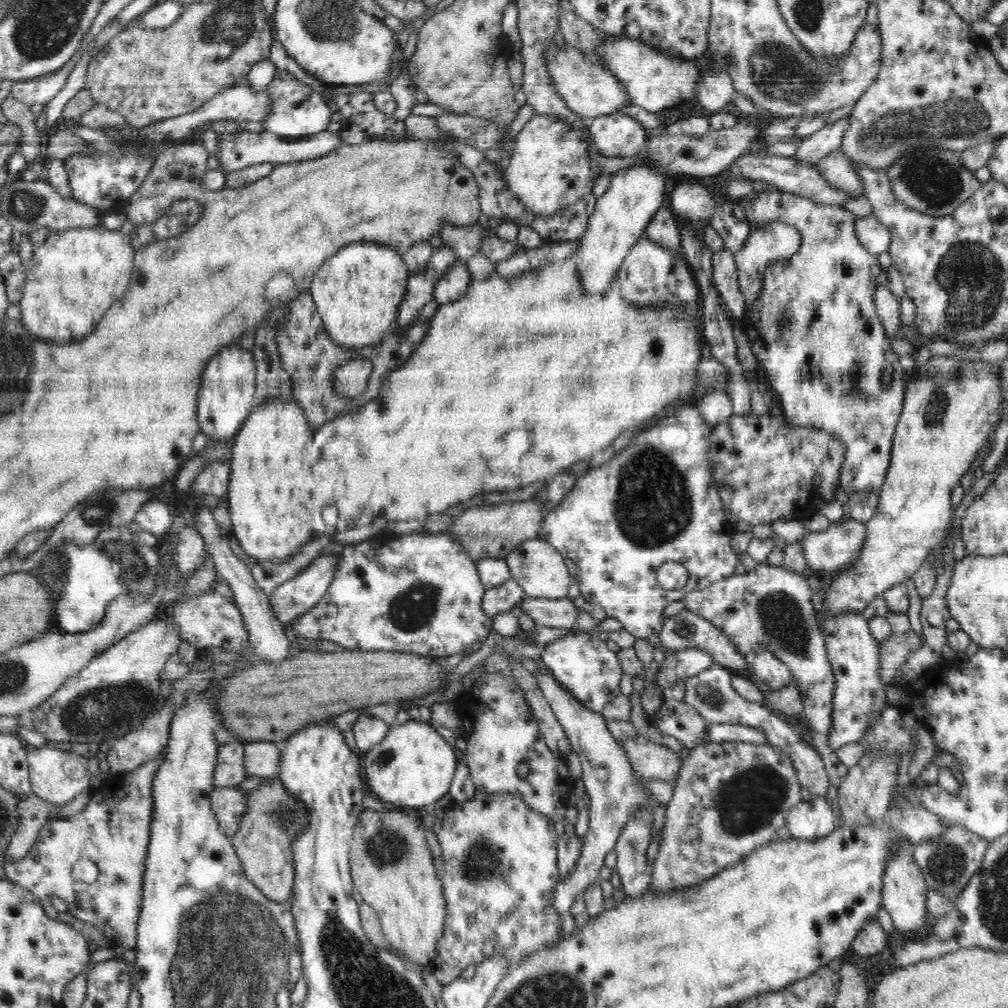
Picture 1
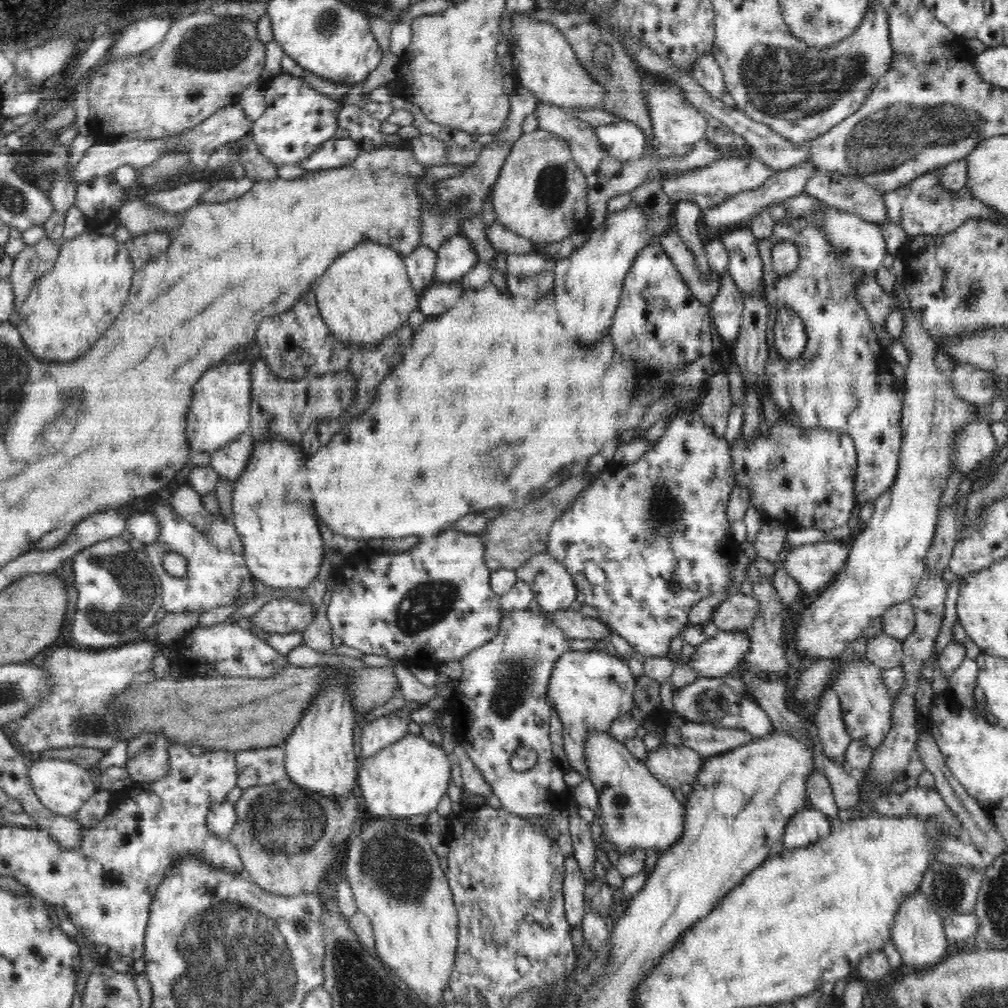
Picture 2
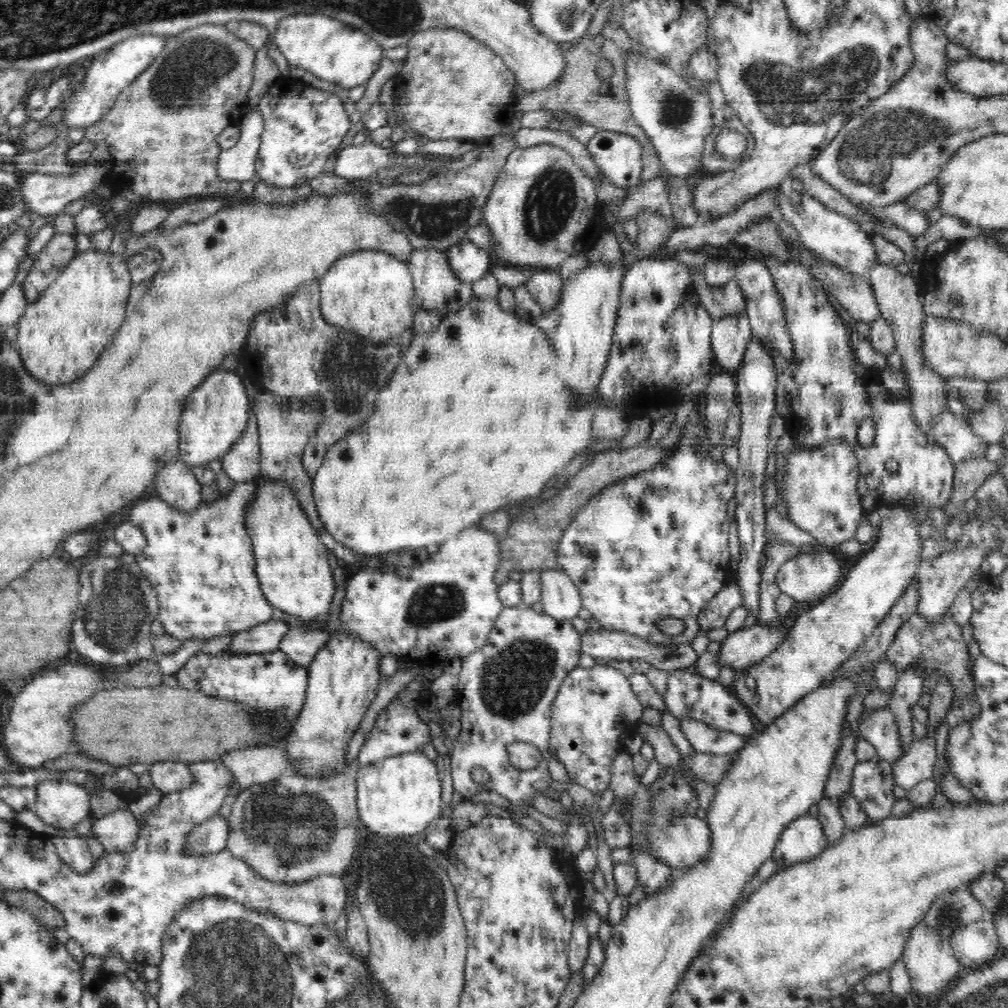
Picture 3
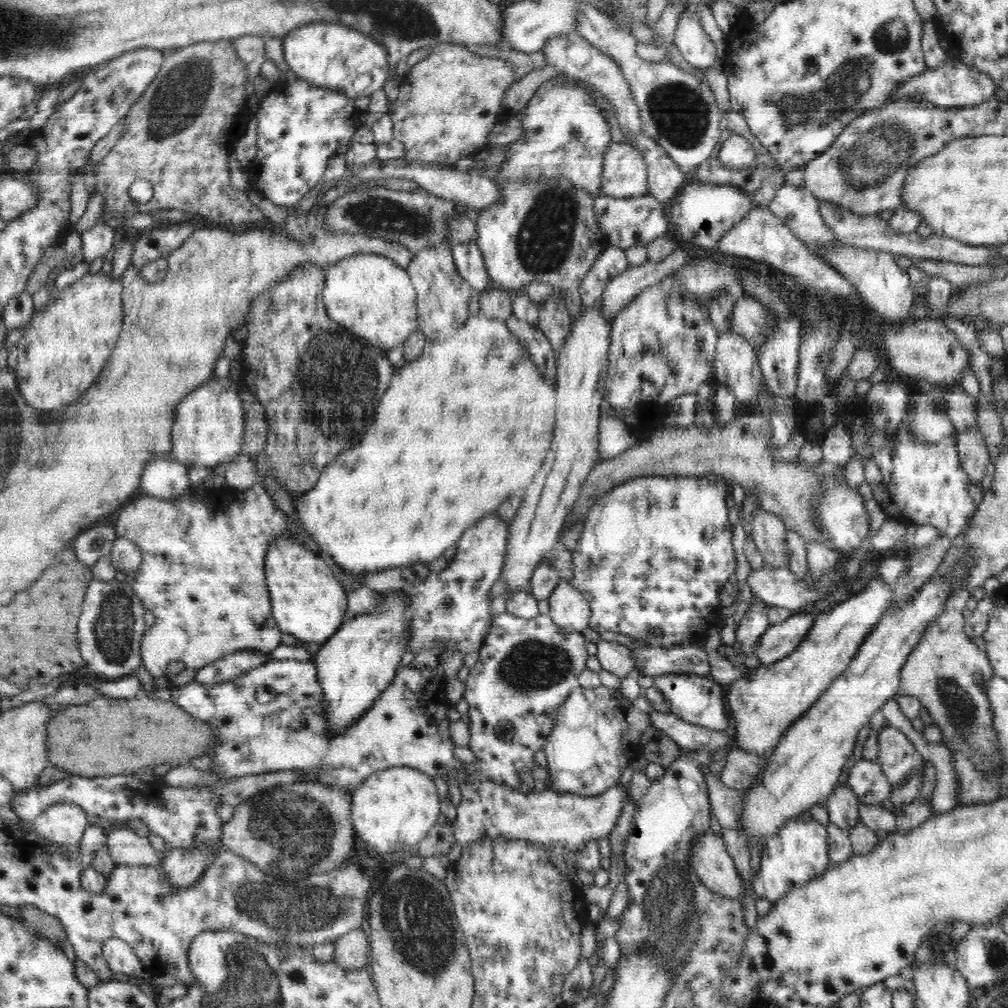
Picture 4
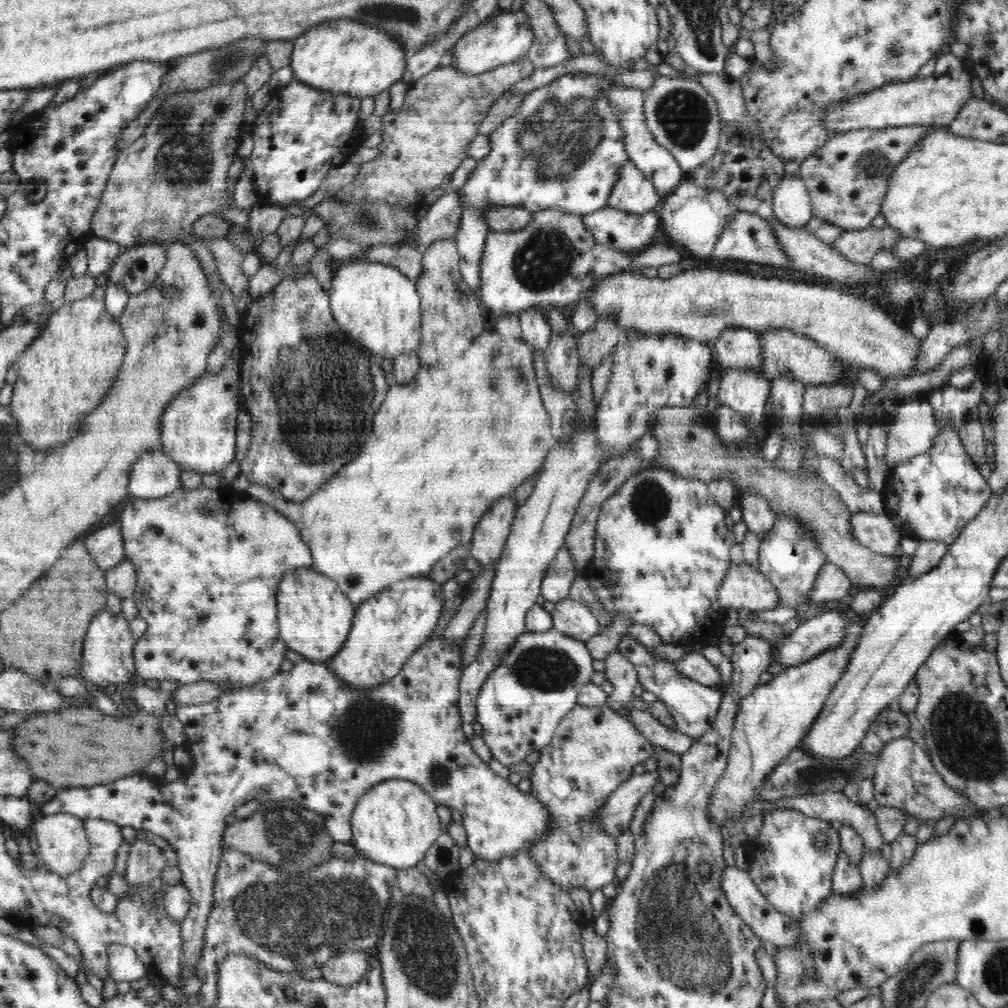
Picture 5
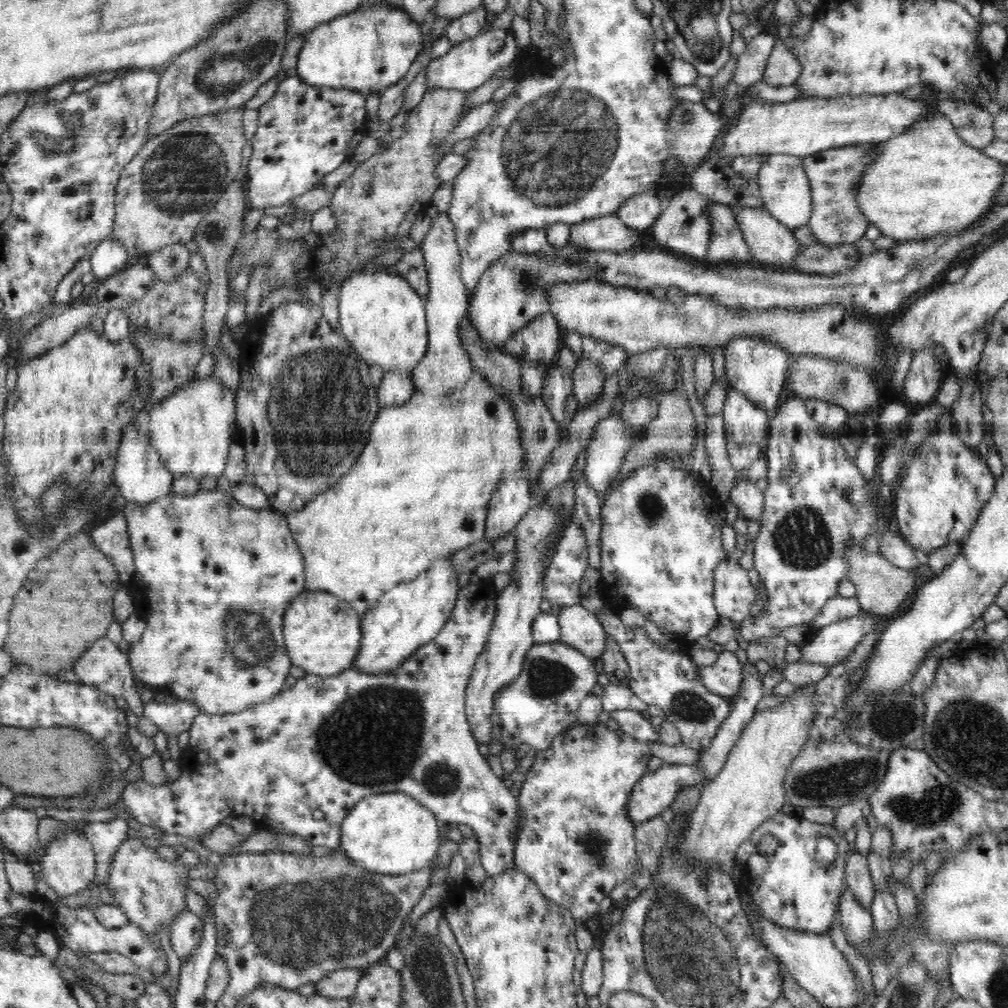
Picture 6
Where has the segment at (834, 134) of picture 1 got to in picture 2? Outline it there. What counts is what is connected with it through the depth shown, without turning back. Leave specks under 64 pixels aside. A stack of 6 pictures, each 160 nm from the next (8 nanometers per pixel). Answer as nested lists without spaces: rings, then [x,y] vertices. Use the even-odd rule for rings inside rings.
[[[812,159],[802,162],[800,165],[794,165],[794,168],[776,172],[759,188],[740,192],[717,206],[704,209],[700,218],[700,224],[708,226],[708,228],[715,228],[718,234],[728,228],[736,228],[736,226],[746,227],[748,226],[748,222],[752,219],[752,216],[757,216],[762,212],[766,212],[770,206],[780,205],[783,200],[796,196],[796,194],[804,193],[807,183],[810,181],[810,178],[814,177],[816,172],[817,168]]]

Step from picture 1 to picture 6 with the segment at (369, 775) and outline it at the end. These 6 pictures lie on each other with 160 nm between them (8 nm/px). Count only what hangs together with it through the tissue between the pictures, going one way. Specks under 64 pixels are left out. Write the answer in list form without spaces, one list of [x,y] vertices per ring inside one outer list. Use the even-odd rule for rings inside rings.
[[[406,793],[370,795],[358,801],[340,826],[340,848],[352,862],[373,873],[408,874],[426,868],[440,846],[440,822]]]

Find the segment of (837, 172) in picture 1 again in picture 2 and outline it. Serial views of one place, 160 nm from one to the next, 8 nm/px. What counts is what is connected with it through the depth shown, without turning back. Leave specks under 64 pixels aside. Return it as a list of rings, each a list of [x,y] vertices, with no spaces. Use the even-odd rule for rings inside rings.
[[[817,171],[807,183],[804,194],[825,202],[834,209],[856,214],[879,227],[888,219],[883,194],[860,178]]]

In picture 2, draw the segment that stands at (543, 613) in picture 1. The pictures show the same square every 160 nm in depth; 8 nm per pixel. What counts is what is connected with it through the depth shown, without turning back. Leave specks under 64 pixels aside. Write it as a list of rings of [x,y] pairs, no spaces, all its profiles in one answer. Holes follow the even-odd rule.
[[[562,609],[554,612],[542,611],[564,635],[577,640],[594,640],[604,648],[609,648],[609,635],[612,630],[594,617],[588,617],[581,611]]]

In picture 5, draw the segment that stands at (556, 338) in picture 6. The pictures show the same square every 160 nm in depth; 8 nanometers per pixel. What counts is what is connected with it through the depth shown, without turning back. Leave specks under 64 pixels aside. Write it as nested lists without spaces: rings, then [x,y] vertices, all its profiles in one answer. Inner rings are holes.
[[[528,310],[518,316],[521,324],[521,339],[527,342],[530,348],[535,347],[544,352],[549,345],[551,326],[541,310]]]

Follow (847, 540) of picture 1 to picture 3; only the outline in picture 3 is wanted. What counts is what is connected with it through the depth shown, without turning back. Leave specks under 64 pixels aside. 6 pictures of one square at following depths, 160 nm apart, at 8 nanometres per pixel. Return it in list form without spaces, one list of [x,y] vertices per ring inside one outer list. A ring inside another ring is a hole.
[[[814,548],[813,554],[800,553],[780,565],[776,583],[780,592],[795,601],[821,600],[840,582],[842,566],[832,550]]]

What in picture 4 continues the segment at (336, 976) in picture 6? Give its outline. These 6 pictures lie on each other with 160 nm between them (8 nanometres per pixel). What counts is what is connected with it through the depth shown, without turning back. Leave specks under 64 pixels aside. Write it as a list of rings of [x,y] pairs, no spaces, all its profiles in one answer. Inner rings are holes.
[[[360,927],[349,930],[344,936],[335,940],[333,960],[348,971],[366,966],[369,962],[369,942]]]

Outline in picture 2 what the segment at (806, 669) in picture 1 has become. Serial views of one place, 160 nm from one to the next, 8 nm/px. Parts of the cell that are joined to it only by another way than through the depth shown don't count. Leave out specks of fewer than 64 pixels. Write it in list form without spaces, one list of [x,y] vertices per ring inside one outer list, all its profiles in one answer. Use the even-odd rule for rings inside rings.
[[[736,591],[727,596],[713,610],[711,622],[725,632],[748,632],[753,627],[754,618],[758,614],[758,599],[754,592],[744,594]],[[833,686],[826,687],[819,699],[816,711],[814,711],[813,724],[816,725],[827,758],[843,764],[846,762],[845,750],[853,740],[847,733],[842,704]]]

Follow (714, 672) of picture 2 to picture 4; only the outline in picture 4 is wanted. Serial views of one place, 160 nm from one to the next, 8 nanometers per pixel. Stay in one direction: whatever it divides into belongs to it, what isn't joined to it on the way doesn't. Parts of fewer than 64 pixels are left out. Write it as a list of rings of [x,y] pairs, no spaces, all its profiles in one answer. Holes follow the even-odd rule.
[[[800,612],[781,624],[771,625],[756,644],[752,656],[764,666],[788,658],[788,654],[792,654],[804,642],[804,638],[808,638],[808,630],[812,630],[812,624],[816,622],[815,616]]]

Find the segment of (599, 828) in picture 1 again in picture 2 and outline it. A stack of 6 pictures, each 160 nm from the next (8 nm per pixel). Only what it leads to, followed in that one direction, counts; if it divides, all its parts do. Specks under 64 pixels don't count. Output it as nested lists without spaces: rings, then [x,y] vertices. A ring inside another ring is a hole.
[[[596,731],[584,743],[586,763],[588,763],[588,780],[598,792],[599,806],[598,820],[602,820],[600,846],[606,853],[610,848],[619,850],[619,854],[634,849],[655,850],[660,856],[668,847],[671,847],[683,833],[683,824],[686,811],[672,793],[672,789],[656,779],[640,759],[635,756],[618,740],[608,733]]]

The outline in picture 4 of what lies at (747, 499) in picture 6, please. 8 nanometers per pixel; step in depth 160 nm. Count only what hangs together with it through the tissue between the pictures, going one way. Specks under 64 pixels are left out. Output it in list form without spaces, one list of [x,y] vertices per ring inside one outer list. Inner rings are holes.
[[[762,508],[756,510],[752,514],[752,524],[749,525],[749,532],[767,566],[774,568],[787,566],[787,530],[779,516]]]

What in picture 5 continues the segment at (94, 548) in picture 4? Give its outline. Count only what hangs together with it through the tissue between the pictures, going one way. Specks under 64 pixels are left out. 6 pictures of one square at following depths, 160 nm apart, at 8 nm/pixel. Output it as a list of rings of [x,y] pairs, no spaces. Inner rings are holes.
[[[107,525],[85,539],[88,552],[100,568],[106,570],[122,562],[125,556],[120,525]]]

